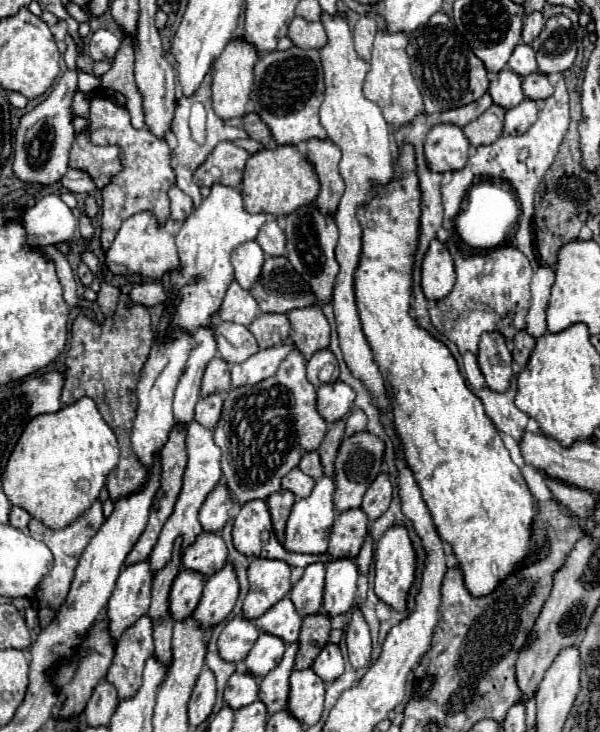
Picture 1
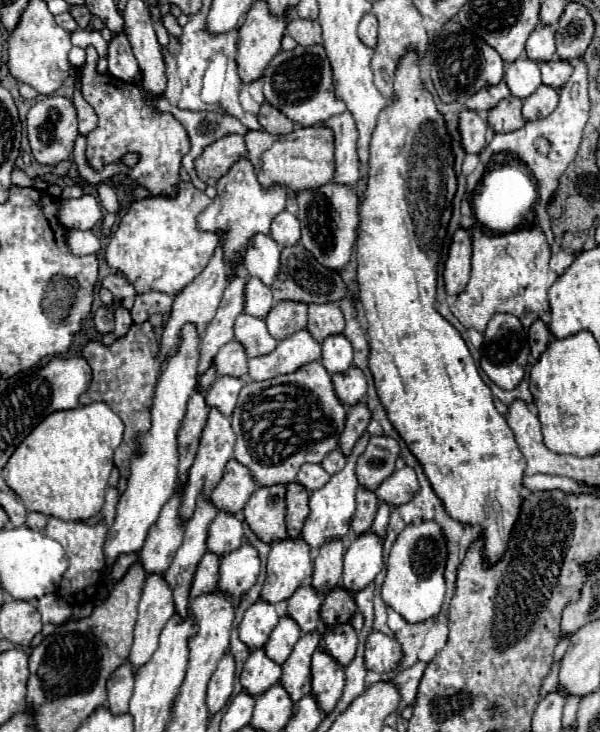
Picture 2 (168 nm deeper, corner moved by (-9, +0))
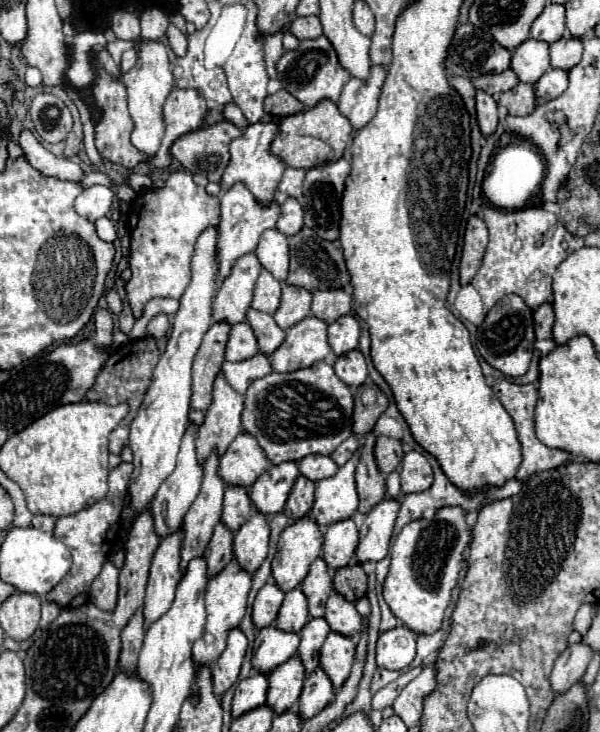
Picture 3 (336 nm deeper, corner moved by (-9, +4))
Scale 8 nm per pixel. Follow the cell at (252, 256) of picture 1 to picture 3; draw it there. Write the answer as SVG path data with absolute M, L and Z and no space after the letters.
M277 228L263 232L255 254L263 268L267 268L279 282L285 282L289 272L289 244Z

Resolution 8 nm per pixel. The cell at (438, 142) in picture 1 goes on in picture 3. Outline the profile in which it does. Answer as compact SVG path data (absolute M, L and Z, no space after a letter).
M477 90L477 122L479 122L483 136L493 134L499 122L495 98L483 90Z

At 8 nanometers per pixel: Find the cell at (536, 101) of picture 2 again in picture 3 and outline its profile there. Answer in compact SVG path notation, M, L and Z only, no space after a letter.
M551 68L547 70L539 82L535 84L535 94L537 94L537 102L547 102L553 100L557 96L561 96L567 88L567 70L559 70L559 68Z

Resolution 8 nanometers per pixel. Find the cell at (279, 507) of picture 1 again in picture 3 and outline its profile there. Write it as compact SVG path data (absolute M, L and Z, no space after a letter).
M299 476L295 486L291 488L291 494L287 498L287 504L285 504L285 514L293 520L297 518L303 518L311 506L313 506L313 500L315 500L315 482L307 480L305 476Z

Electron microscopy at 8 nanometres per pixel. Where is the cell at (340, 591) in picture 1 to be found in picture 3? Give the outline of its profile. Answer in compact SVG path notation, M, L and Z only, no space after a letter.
M385 498L365 516L365 522L359 530L357 546L357 558L361 564L365 564L367 560L381 560L387 556L399 506L401 506L399 500Z

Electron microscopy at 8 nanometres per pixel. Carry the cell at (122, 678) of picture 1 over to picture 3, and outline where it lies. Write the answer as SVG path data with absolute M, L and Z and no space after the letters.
M179 528L173 534L161 538L161 544L153 556L143 610L145 628L149 628L151 622L163 616L173 604L175 588L181 580L181 542L183 530Z

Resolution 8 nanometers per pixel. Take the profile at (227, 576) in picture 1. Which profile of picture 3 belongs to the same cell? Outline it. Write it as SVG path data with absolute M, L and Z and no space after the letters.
M255 512L235 532L235 558L247 572L255 572L269 552L269 522L267 516Z

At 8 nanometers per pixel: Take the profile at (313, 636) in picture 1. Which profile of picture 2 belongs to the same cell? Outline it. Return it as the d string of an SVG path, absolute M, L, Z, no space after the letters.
M337 588L325 596L323 606L321 606L321 620L323 620L325 628L343 624L343 622L351 620L355 610L357 610L357 606L353 602L353 596L347 590Z

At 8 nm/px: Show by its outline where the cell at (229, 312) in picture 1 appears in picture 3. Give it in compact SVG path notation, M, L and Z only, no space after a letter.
M261 270L259 280L255 284L255 296L251 308L273 314L279 308L279 300L281 300L281 284L271 276L271 272Z

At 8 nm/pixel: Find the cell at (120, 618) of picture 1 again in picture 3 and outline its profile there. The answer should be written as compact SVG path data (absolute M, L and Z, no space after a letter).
M189 422L183 440L181 440L181 450L177 456L177 466L175 470L167 476L167 480L161 484L161 488L157 490L153 502L151 502L151 512L155 518L155 530L159 536L167 536L171 532L175 532L181 524L183 524L183 516L187 514L189 506L193 504L193 500L199 494L201 488L201 478L203 478L203 462L197 460L197 452L195 452L195 438L197 438L197 426L193 422Z

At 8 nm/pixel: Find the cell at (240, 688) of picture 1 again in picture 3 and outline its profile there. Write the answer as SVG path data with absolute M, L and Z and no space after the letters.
M265 626L257 630L255 656L251 660L253 668L269 674L279 664L287 662L299 648L299 636L295 632L283 632L277 626Z

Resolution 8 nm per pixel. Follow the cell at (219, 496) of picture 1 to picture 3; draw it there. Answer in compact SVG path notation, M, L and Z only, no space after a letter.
M239 432L239 436L229 444L227 452L221 456L221 478L227 484L253 486L253 482L271 466L263 448L255 444L255 436L249 432Z

